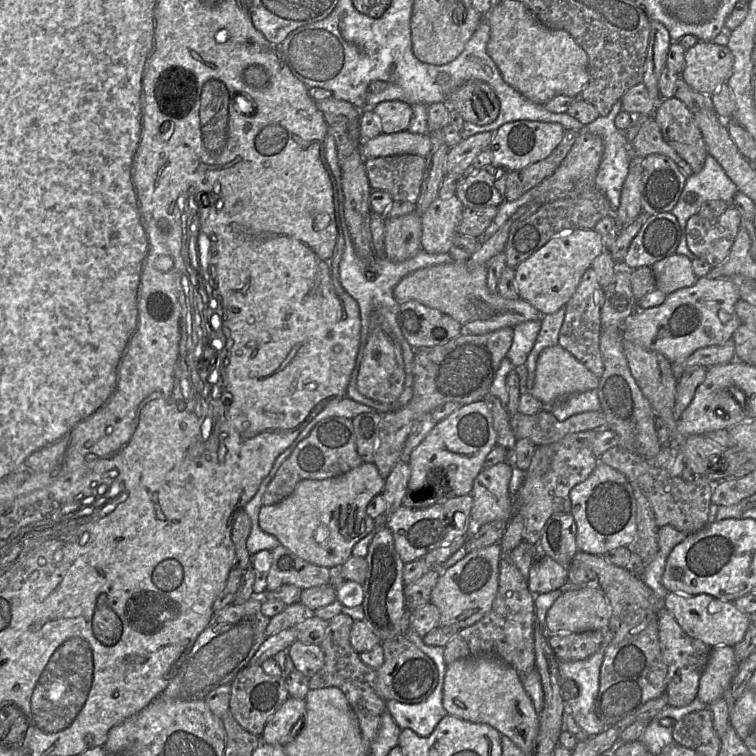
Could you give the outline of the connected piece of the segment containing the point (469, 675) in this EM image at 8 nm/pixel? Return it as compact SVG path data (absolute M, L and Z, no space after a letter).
M491 655L461 658L447 665L443 686L443 707L448 714L473 723L485 723L501 735L510 738L525 754L531 755L536 747L540 723L539 713L526 693L521 676L504 660Z

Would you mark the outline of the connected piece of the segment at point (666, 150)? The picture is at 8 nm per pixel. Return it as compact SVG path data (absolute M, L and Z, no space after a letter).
M654 114L652 117L643 117L642 125L631 143L631 153L644 158L651 154L668 156L686 177L693 174L687 161L664 140Z

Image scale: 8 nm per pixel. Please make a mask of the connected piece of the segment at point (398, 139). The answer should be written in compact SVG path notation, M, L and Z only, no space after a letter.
M407 130L362 140L361 154L364 159L398 154L416 154L423 158L431 149L430 134L411 133Z

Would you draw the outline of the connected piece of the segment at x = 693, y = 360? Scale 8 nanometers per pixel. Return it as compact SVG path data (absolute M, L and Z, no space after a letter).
M732 339L723 345L707 346L699 348L687 357L681 364L672 364L675 377L679 376L688 368L701 366L709 368L718 364L726 364L735 360L735 345Z

